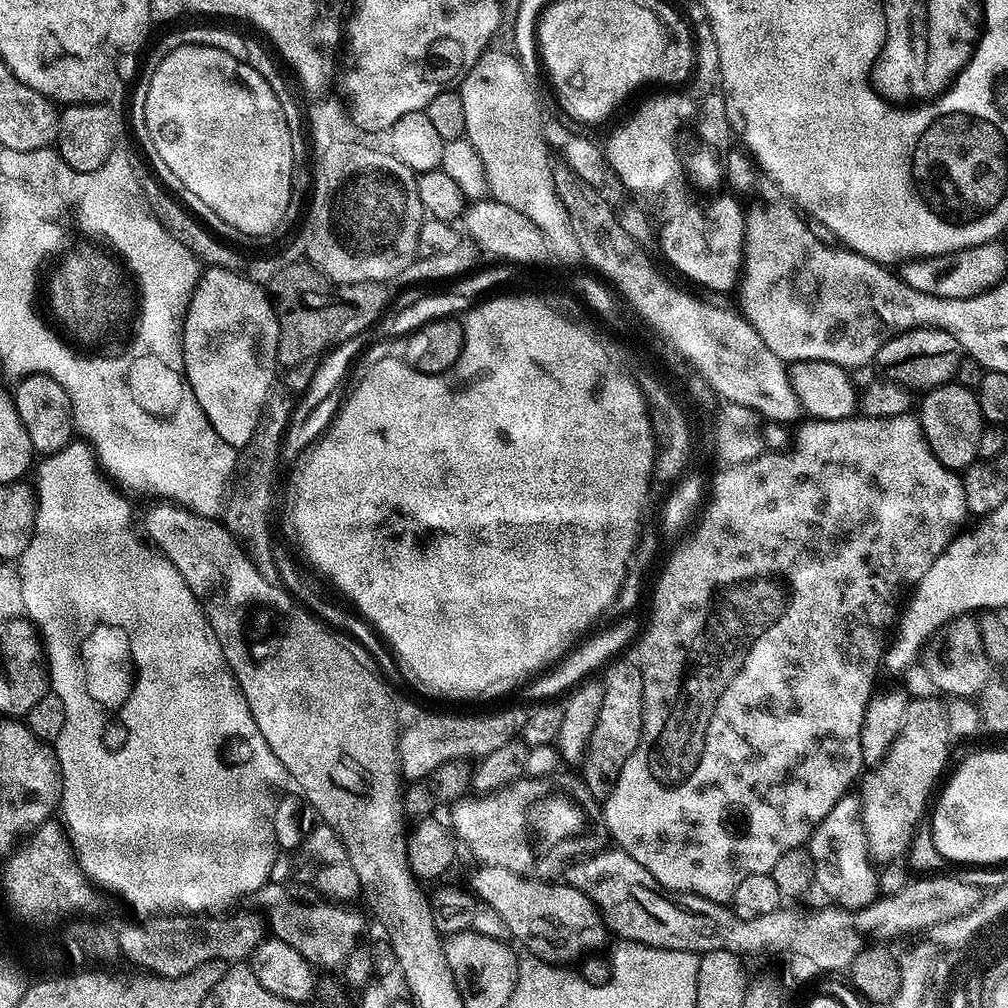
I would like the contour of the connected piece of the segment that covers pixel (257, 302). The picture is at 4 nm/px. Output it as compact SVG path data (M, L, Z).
M215 266L201 271L184 315L184 378L218 438L237 450L247 449L266 394L277 379L279 333L280 317L269 293L257 281Z

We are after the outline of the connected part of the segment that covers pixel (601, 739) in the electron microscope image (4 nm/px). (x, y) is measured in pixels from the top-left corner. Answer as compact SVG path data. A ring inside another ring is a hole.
M613 659L603 669L606 694L602 697L602 710L598 710L598 722L594 722L594 732L584 750L584 780L596 802L604 801L612 793L618 774L622 774L622 766L626 766L626 758L634 754L642 734L642 670L635 659L624 659Z

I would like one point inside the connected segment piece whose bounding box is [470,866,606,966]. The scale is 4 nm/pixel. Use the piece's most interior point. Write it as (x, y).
(555, 922)

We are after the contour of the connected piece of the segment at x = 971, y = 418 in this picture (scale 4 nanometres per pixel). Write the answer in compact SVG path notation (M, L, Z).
M949 382L940 384L937 388L927 389L923 396L918 419L934 458L938 458L938 462L942 462L942 466L946 466L952 472L963 473L965 468L975 464L978 459L978 442L986 426L975 391Z

